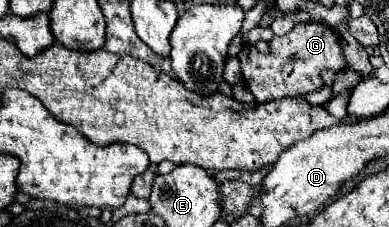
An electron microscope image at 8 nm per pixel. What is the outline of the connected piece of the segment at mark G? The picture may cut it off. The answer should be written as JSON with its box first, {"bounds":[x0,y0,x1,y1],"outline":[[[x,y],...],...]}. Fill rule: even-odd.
{"bounds":[239,22,347,102],"outline":[[[301,22],[289,34],[281,38],[273,38],[269,42],[271,54],[265,58],[257,54],[253,46],[243,46],[239,60],[243,66],[243,80],[247,88],[253,92],[257,102],[277,100],[287,94],[309,94],[323,88],[321,70],[335,70],[341,72],[347,68],[347,60],[341,50],[341,42],[333,28],[319,22]],[[295,56],[295,60],[291,60]]]}

